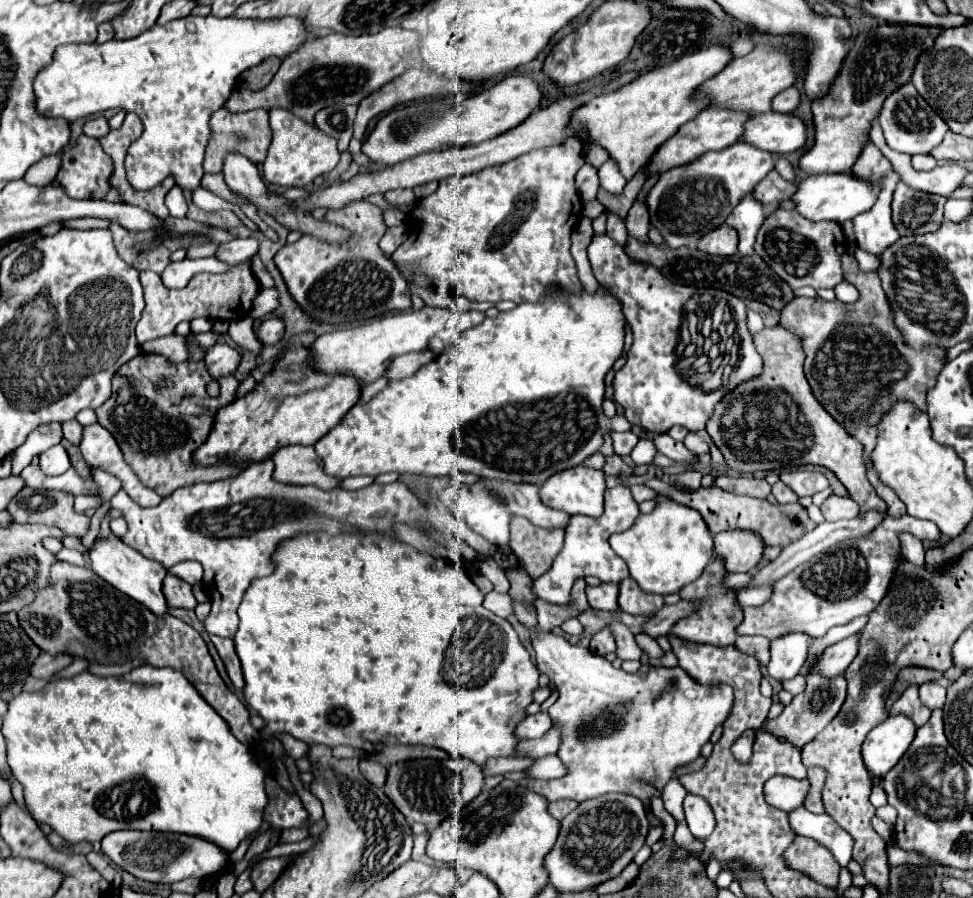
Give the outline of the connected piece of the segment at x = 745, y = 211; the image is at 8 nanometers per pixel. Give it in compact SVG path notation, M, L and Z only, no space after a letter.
M746 196L740 206L732 210L732 214L726 218L726 224L732 226L738 232L738 254L754 254L752 244L756 238L758 228L762 226L766 214L754 196Z

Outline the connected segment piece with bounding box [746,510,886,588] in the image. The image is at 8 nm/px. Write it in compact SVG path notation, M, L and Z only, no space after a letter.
M868 510L868 514L860 514L860 516L856 516L856 518L848 520L848 522L824 522L824 524L816 526L812 532L804 534L804 538L800 538L800 540L792 542L790 546L786 546L776 560L772 560L772 562L768 562L766 566L762 566L762 568L752 576L752 580L748 582L746 588L754 588L754 586L764 586L764 584L774 584L774 582L778 582L780 578L784 578L784 574L792 572L796 566L808 562L812 556L816 556L816 554L820 554L820 552L836 546L836 542L852 540L852 538L864 538L864 534L870 534L876 526L880 526L880 522L882 522L884 518L886 518L886 512L882 512L882 510Z

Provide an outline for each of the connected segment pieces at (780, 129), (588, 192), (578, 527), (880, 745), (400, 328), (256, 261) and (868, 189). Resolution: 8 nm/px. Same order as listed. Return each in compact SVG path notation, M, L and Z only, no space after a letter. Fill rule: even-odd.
M770 110L748 118L740 140L770 154L788 154L804 146L806 128L800 118Z
M586 164L582 174L576 174L576 188L584 200L594 200L598 192L598 172L594 166ZM590 170L590 172L588 172Z
M616 486L606 490L604 500L604 514L598 518L590 516L572 516L568 528L565 530L564 544L555 558L552 567L546 574L534 580L534 592L538 598L552 602L552 604L572 604L572 584L580 576L596 576L602 582L620 582L630 576L626 562L612 550L608 538L614 532L622 532L630 528L638 516L638 504L634 502L628 486Z
M888 716L886 722L878 724L862 746L864 766L870 770L870 774L884 778L884 774L888 774L888 770L892 770L904 756L914 740L914 734L916 726L906 716Z
M424 306L422 310L396 312L396 314L390 314L384 318L376 318L358 328L348 326L334 330L330 334L320 336L310 346L308 364L310 364L310 368L320 370L322 374L328 374L328 376L350 374L360 382L360 386L368 386L370 382L378 380L384 374L386 366L396 356L402 356L402 354L408 354L414 350L424 350L428 346L428 340L446 326L450 316L452 314L448 310Z
M256 256L256 258L252 258L252 271L259 282L259 285L262 288L272 288L274 286L274 282L272 282L272 278L270 278L270 274L266 272L266 268L260 264L260 258Z
M820 174L820 176L806 176L800 180L796 192L792 194L792 202L796 204L796 210L814 222L820 220L832 220L832 222L846 222L854 218L860 212L866 212L868 206L876 202L876 186L860 182L852 174Z

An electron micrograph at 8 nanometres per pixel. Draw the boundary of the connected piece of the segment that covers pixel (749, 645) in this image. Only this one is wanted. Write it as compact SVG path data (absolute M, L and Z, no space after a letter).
M738 636L734 644L744 654L754 656L762 666L766 666L770 662L770 640L768 638L760 638L760 636Z

